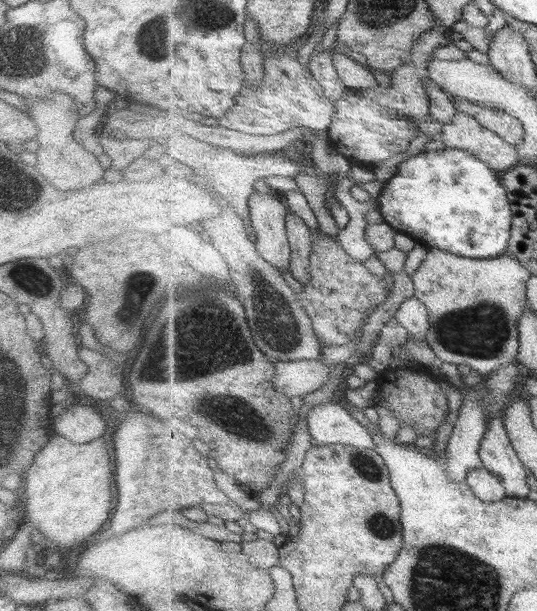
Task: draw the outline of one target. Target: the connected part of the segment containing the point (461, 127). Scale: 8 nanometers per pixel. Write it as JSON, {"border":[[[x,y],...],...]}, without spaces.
{"border":[[[458,112],[451,123],[444,125],[444,139],[449,148],[471,150],[479,154],[500,173],[520,164],[519,148],[489,129],[473,114]]]}

